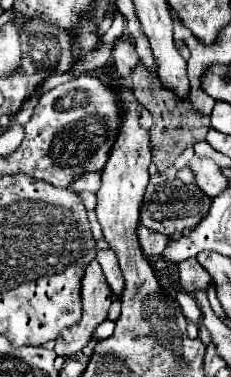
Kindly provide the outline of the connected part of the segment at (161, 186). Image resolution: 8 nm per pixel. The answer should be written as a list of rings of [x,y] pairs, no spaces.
[[[179,179],[175,181],[161,181],[161,183],[149,183],[143,203],[141,203],[141,213],[139,213],[139,223],[145,225],[151,231],[157,231],[161,235],[173,235],[177,231],[183,231],[185,227],[195,227],[207,213],[211,205],[211,197],[207,197],[195,183],[185,185]]]

